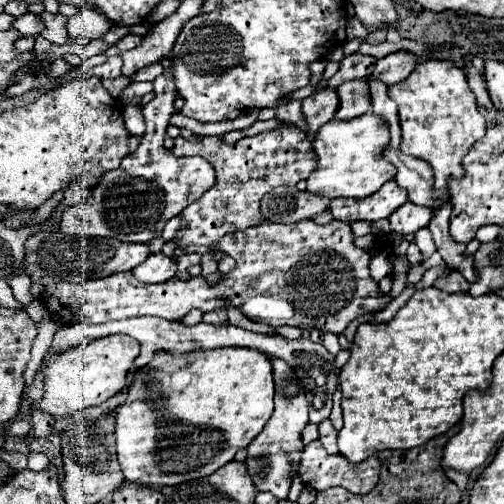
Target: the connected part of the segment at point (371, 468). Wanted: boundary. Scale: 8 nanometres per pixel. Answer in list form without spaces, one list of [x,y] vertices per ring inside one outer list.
[[[318,439],[306,445],[302,461],[300,461],[300,467],[298,467],[298,477],[304,481],[304,485],[308,485],[308,487],[312,487],[316,491],[340,485],[340,487],[348,489],[350,493],[366,495],[378,483],[378,475],[380,475],[380,461],[378,461],[376,455],[372,455],[370,459],[366,459],[362,463],[350,463],[342,455],[330,455],[322,447],[322,443]]]

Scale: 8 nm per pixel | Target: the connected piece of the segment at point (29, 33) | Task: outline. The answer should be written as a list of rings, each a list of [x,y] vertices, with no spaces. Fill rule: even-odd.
[[[26,13],[18,19],[14,19],[12,25],[22,33],[22,37],[32,37],[32,39],[36,39],[40,35],[40,31],[44,29],[40,15],[32,15],[32,13]]]

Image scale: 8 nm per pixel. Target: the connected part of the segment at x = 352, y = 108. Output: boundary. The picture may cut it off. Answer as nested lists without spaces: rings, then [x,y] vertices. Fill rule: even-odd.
[[[364,79],[346,81],[336,89],[336,93],[340,99],[340,105],[334,119],[348,121],[370,111],[370,93],[368,93],[368,83]]]

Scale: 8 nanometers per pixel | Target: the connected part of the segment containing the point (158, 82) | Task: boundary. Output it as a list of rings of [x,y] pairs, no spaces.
[[[162,73],[154,79],[154,95],[156,97],[142,109],[146,133],[142,135],[138,149],[126,155],[120,165],[134,179],[110,179],[110,173],[104,175],[98,183],[98,191],[94,187],[92,197],[64,211],[60,223],[62,233],[78,237],[114,237],[128,243],[148,243],[162,233],[164,223],[170,217],[182,213],[186,205],[200,199],[202,193],[216,183],[214,169],[204,157],[176,157],[162,145],[176,99],[172,73]]]

